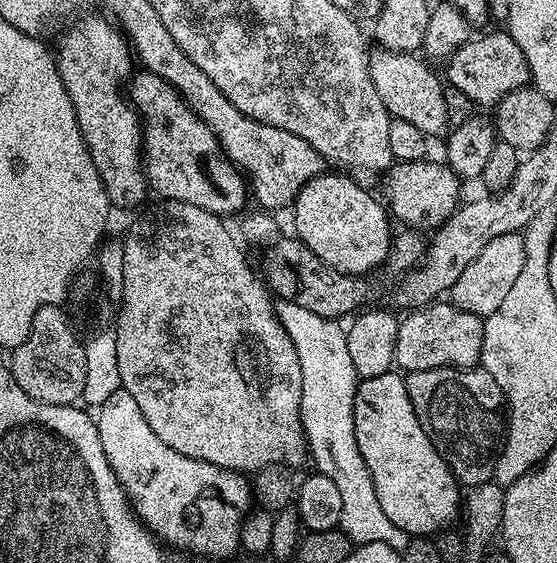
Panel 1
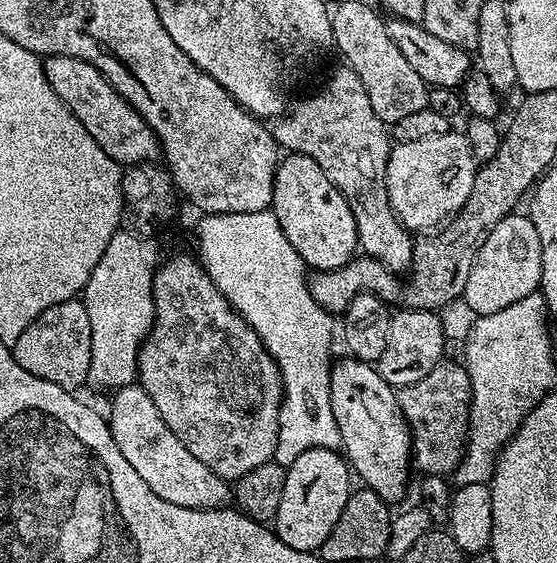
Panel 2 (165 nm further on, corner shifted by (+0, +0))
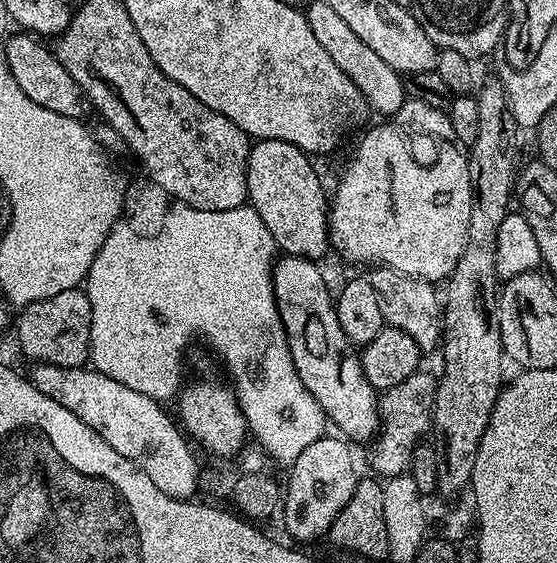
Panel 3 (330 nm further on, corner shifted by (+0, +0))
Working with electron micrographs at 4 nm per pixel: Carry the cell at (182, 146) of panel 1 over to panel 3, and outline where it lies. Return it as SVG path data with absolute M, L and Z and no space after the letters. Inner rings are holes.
M23 30L17 33L17 36L9 35L3 41L5 44L2 59L6 62L6 66L10 66L10 74L14 74L14 82L18 82L22 94L26 94L30 102L38 102L38 106L46 106L46 110L54 110L54 114L80 120L84 108L86 109L86 97L78 82L70 78L62 62L58 62L55 51L49 45L48 48L44 45L47 43L41 42L35 35Z

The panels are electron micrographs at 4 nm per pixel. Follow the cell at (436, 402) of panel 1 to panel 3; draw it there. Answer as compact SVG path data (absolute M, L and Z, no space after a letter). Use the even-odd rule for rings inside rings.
M418 370L410 374L406 382L398 382L398 386L390 386L379 393L380 427L371 445L373 446L372 468L377 472L373 472L377 477L389 478L405 475L411 469L412 455L417 444L429 435L438 380L435 375L431 376L430 373L424 371Z

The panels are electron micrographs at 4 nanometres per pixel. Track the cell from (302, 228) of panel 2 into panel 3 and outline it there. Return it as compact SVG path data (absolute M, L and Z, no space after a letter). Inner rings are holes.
M256 140L248 149L248 198L247 203L258 214L258 218L262 218L262 222L266 222L266 230L270 230L270 234L274 238L277 249L285 256L301 256L307 260L323 261L323 256L330 252L330 241L328 238L328 213L330 211L330 200L326 195L324 197L324 188L320 185L320 176L316 173L316 168L311 164L309 153L304 152L298 146L294 146L290 142L282 142L281 140Z

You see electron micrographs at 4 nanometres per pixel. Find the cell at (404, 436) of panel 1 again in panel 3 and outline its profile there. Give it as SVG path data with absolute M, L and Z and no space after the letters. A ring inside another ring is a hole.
M281 255L272 266L272 285L276 295L276 309L284 327L284 333L290 346L290 354L294 362L294 370L298 378L302 378L302 386L314 394L314 402L322 406L325 417L337 428L341 437L349 441L371 441L380 427L380 409L378 392L366 378L360 365L357 349L342 334L342 326L338 326L338 314L333 289L328 289L324 276L320 273L321 265L315 260L307 260L301 256Z

